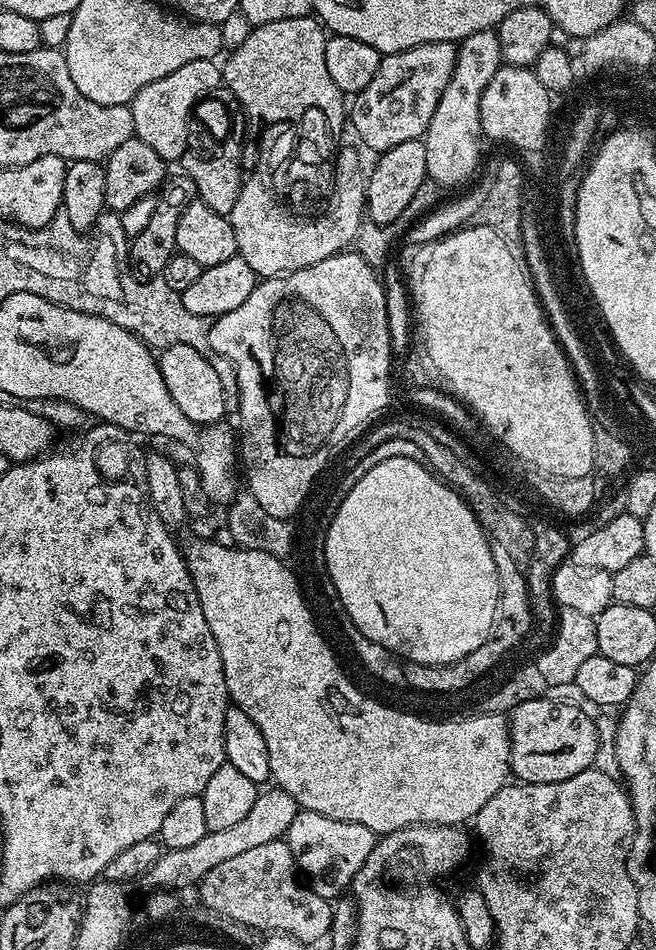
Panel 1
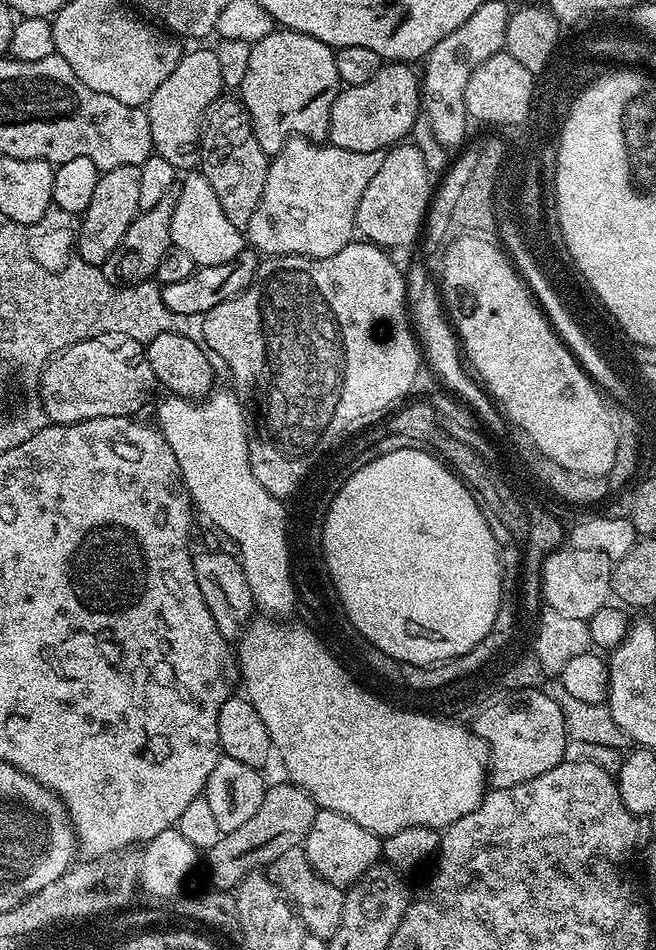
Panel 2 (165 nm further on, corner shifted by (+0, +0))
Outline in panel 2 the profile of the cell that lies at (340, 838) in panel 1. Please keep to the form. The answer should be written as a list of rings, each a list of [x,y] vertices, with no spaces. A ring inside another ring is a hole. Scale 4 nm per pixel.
[[[325,808],[317,811],[314,826],[310,828],[310,834],[306,834],[302,847],[316,873],[326,882],[343,889],[362,878],[362,874],[366,874],[366,870],[370,870],[382,856],[381,837],[366,830],[366,826],[358,826],[358,822],[350,822],[350,818]]]

